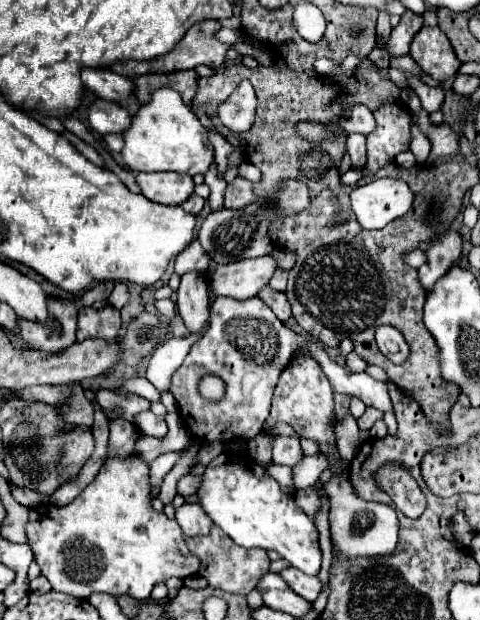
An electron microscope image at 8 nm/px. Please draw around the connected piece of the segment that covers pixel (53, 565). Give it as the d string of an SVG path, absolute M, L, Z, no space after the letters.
M111 420L109 430L111 434L109 434L107 460L97 478L73 502L65 506L41 504L31 508L25 534L35 554L35 562L41 568L41 574L51 582L55 592L63 592L81 600L87 600L93 592L103 592L109 596L127 594L131 598L149 598L155 584L165 582L173 576L177 578L193 576L199 572L201 562L187 548L179 524L175 520L169 520L163 512L155 512L151 506L149 464L141 460L135 448L139 430L125 420Z

